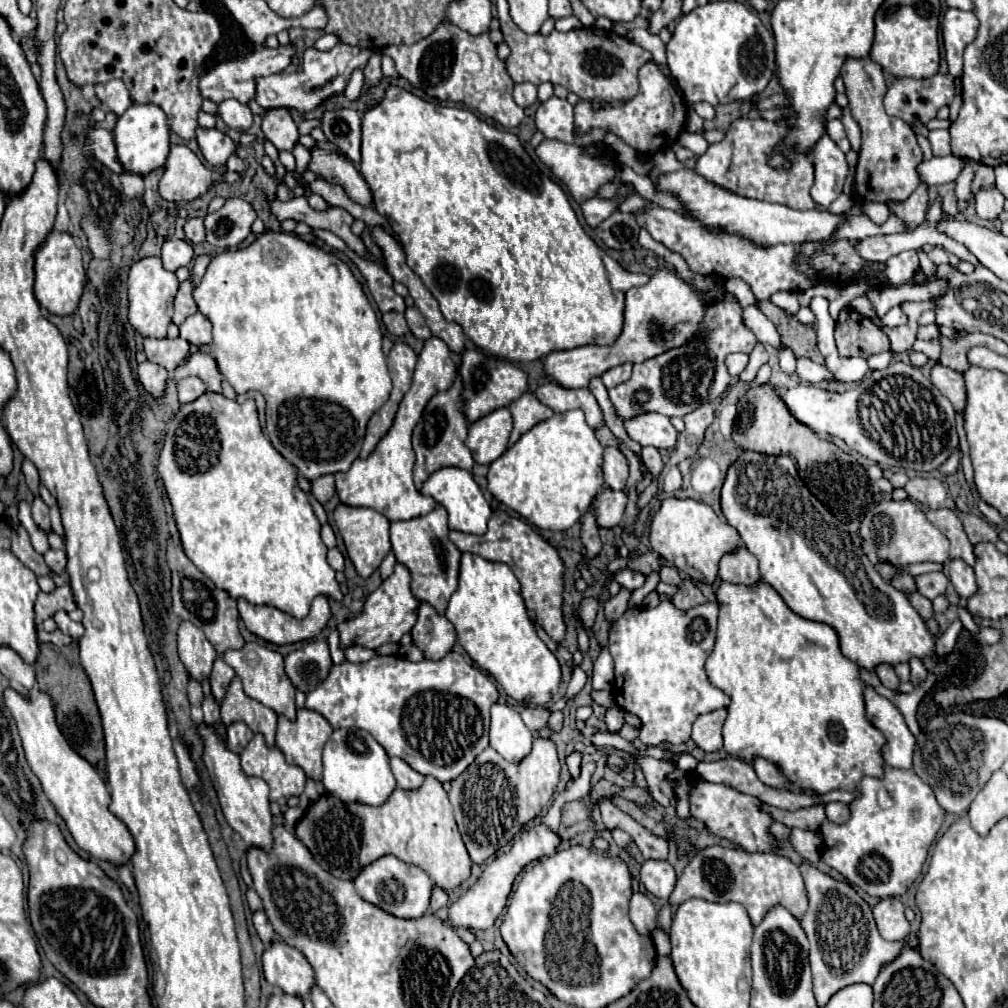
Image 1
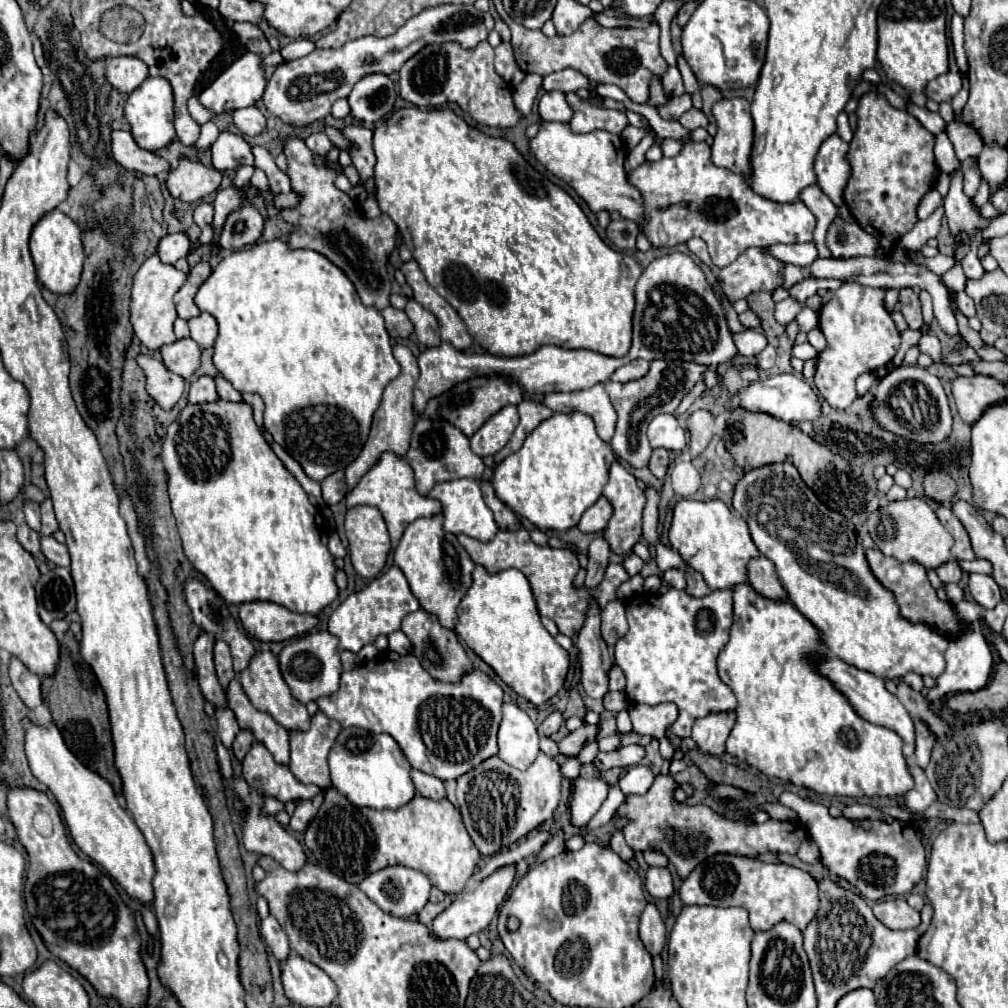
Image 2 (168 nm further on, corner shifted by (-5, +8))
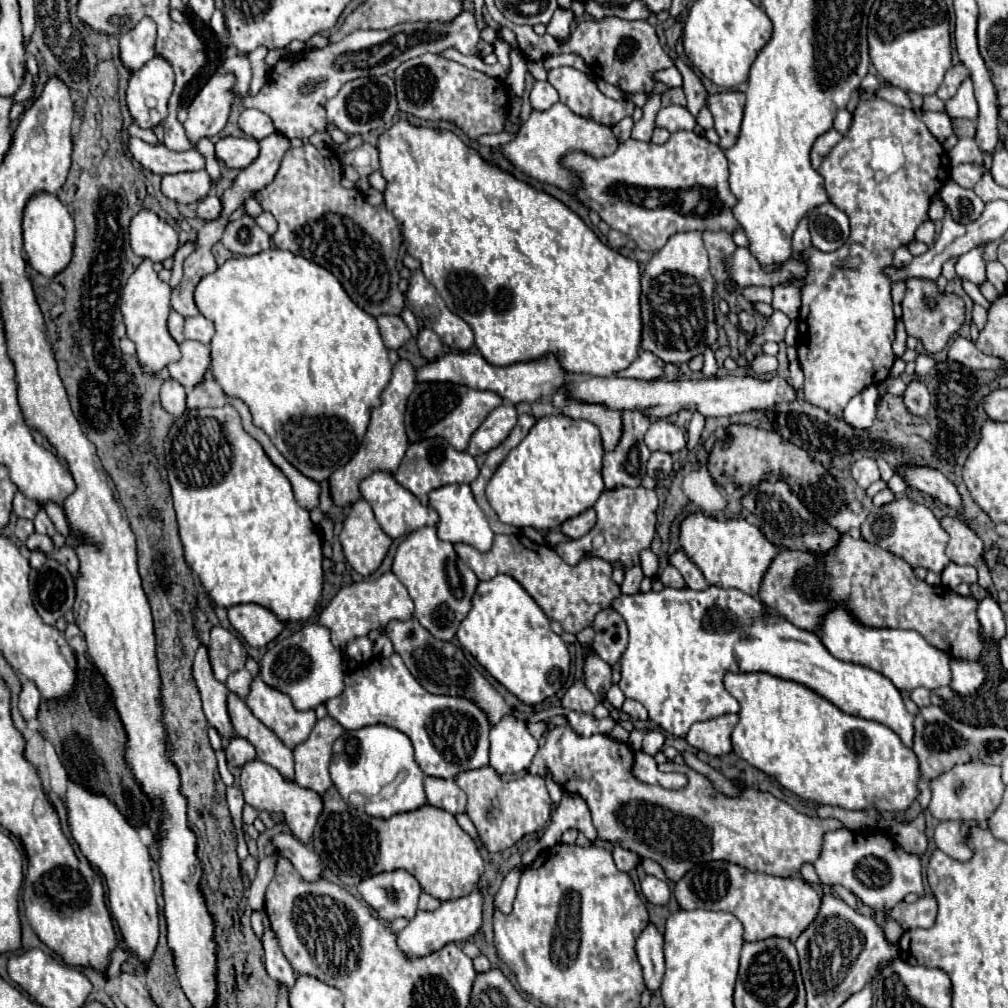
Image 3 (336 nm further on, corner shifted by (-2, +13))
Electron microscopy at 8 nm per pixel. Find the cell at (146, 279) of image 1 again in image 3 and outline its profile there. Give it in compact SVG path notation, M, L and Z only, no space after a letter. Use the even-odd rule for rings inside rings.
M142 260L142 264L134 270L134 274L128 278L128 284L124 286L122 292L122 316L126 324L128 338L136 344L136 356L144 368L144 372L154 374L160 368L168 366L170 362L180 358L180 350L176 340L168 332L168 314L172 310L170 306L170 284L158 278L158 272L154 270L152 260Z

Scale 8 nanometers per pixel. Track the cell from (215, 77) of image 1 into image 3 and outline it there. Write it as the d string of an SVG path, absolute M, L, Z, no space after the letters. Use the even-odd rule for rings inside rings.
M218 72L192 100L188 108L190 116L184 122L186 134L192 144L196 144L202 136L216 136L226 126L232 102L236 98L236 94L232 92L234 84L236 76L232 72Z

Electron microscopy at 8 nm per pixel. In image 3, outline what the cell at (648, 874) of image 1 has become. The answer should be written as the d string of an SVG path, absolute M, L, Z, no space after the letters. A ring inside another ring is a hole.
M646 876L644 880L642 880L642 884L640 884L640 888L642 888L642 894L646 896L646 900L648 902L652 902L652 904L666 904L668 902L668 898L670 898L670 890L668 890L668 884L664 882L664 880L658 880L656 876Z

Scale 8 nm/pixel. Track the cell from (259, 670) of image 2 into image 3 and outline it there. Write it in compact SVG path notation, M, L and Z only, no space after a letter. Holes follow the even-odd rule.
M262 674L254 678L246 704L254 716L266 724L288 748L294 748L306 740L316 724L314 710L296 710L284 692L274 690L262 680Z

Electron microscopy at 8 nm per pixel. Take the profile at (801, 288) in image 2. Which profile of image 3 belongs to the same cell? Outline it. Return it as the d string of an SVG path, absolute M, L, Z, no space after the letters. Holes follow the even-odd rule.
M788 284L788 286L776 286L774 288L772 306L774 306L774 310L782 310L790 320L798 318L800 300L802 300L802 294L800 294L798 284Z

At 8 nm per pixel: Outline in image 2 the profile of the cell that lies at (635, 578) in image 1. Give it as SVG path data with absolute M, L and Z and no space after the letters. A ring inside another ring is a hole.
M521 529L521 531L499 531L495 535L493 541L489 543L481 543L481 541L475 541L467 535L459 535L459 543L465 547L465 551L469 553L469 557L487 569L487 573L495 575L499 571L505 571L509 567L513 569L519 569L529 585L531 585L531 591L535 595L535 601L537 601L537 609L541 615L553 619L559 627L559 631L567 637L575 637L579 633L579 629L583 627L583 621L585 621L585 615L587 615L587 609L593 603L599 605L599 609L603 609L609 601L615 601L615 591L621 583L625 583L629 579L627 571L623 569L623 565L617 565L617 563L611 563L605 571L605 577L603 581L595 587L595 589L587 589L587 587L575 587L573 585L573 579L577 575L577 569L579 569L579 563L575 559L575 555L569 551L569 549L551 549L551 547L537 547L527 529Z

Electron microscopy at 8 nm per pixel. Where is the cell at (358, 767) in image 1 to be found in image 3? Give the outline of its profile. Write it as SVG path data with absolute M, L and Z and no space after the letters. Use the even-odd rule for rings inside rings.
M376 724L376 726L364 726L360 730L346 730L332 748L332 764L330 764L330 776L334 786L338 788L340 796L352 806L358 808L370 816L380 816L380 818L390 818L392 814L398 812L408 812L418 806L426 804L426 794L424 794L424 772L418 768L414 762L414 750L412 742L408 740L406 734L398 732L396 728Z

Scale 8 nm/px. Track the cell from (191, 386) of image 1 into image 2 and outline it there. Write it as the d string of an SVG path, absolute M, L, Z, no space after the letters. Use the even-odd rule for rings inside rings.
M207 375L199 377L197 381L191 383L191 389L189 389L189 403L209 403L209 401L219 401L219 395L215 391L215 381Z

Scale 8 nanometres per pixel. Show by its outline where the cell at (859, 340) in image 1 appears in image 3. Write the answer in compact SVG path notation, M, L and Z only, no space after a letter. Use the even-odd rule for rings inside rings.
M886 100L858 102L852 114L848 134L824 158L820 170L826 182L828 198L842 208L850 218L850 238L832 254L820 254L808 248L802 256L810 260L810 276L802 288L802 306L798 316L798 360L804 370L804 398L832 414L842 414L848 400L866 384L882 382L892 368L894 352L894 312L890 298L890 280L882 276L882 268L892 264L892 254L900 244L914 240L916 228L928 220L928 206L932 196L950 178L950 158L944 146L930 134L926 124L914 116L912 110L894 106ZM838 260L850 260L854 268L834 268Z

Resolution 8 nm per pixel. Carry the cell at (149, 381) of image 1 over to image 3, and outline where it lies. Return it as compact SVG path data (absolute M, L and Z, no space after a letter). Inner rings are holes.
M172 378L166 380L160 388L160 404L166 412L182 416L182 412L186 410L186 388L182 388L182 384Z

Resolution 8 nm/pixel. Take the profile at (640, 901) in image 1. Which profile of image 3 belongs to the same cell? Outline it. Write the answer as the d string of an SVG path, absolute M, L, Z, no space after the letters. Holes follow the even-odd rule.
M648 924L636 940L636 954L638 954L640 966L644 970L646 988L650 992L656 992L660 988L662 976L664 976L662 944L664 944L664 936L658 932L658 928L654 924Z

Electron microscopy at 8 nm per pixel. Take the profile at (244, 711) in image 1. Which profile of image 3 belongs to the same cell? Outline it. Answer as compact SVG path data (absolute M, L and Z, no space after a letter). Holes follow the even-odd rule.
M234 692L228 694L228 714L236 734L254 744L258 760L274 766L286 780L294 780L292 750L270 728L260 722L246 706L246 702Z

